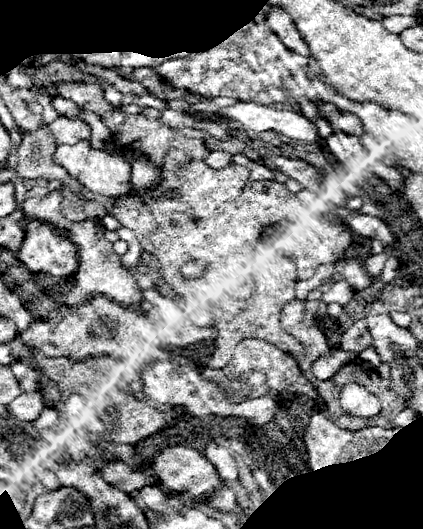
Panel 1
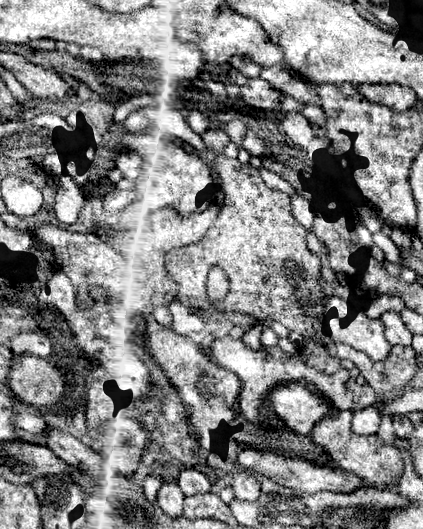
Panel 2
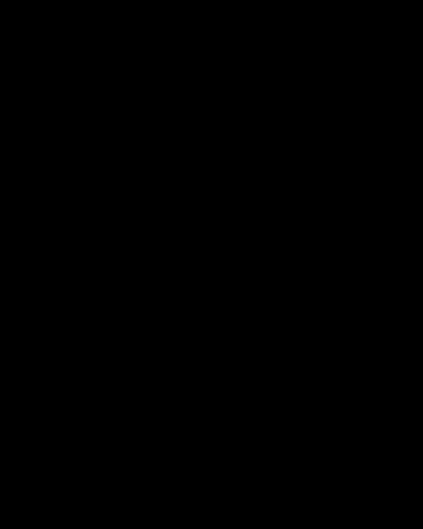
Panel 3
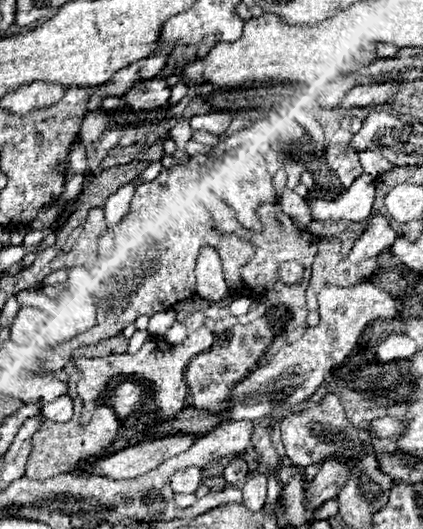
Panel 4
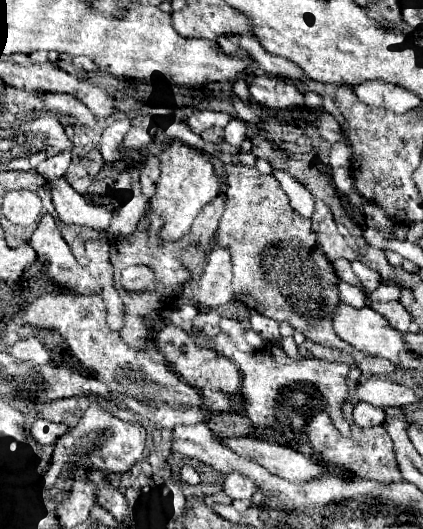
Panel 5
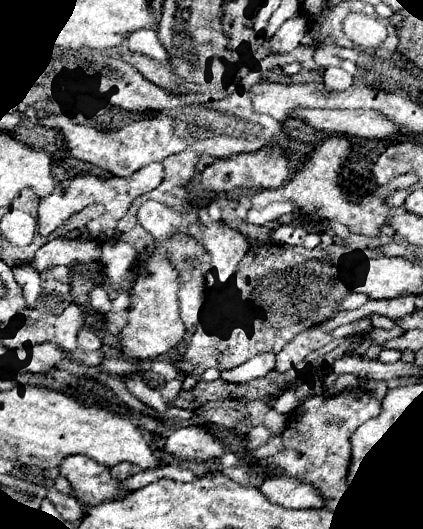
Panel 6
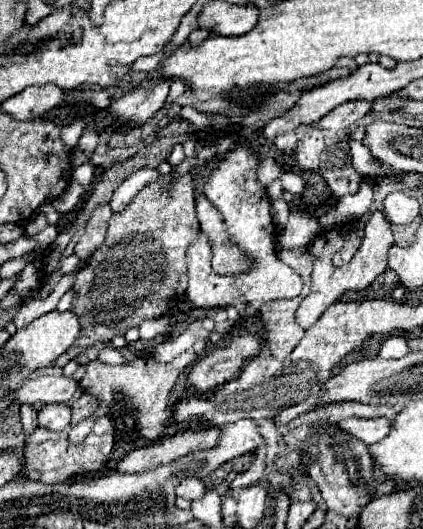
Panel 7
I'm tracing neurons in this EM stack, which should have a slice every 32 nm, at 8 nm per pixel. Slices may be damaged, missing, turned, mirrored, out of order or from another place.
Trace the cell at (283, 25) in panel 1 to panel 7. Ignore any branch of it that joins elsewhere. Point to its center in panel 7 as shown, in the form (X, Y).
(32, 103)

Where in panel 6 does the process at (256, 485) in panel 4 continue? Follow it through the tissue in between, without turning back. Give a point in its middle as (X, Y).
(289, 34)

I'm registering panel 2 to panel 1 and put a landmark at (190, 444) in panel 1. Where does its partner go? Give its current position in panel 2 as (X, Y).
(59, 364)

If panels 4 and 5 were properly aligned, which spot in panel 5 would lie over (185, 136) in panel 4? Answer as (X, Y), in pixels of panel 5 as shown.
(233, 131)

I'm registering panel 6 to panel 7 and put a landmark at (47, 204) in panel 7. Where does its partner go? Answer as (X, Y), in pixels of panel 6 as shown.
(329, 395)

